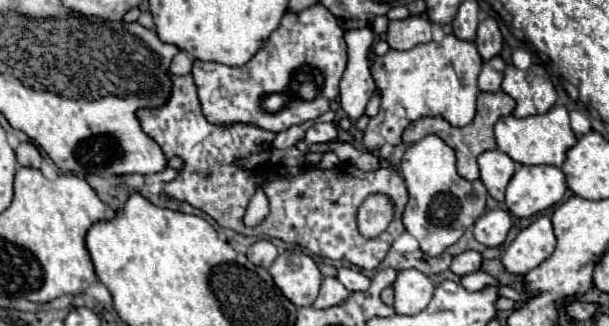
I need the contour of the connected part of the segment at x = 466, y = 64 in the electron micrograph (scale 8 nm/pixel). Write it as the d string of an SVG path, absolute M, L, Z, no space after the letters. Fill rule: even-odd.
M452 34L444 36L442 42L432 40L406 52L388 50L384 56L376 56L372 76L380 90L380 112L370 118L364 130L364 148L376 152L384 144L398 146L402 142L402 130L424 116L440 116L456 128L470 124L476 116L476 98L480 92L476 80L480 70L482 58L476 44L462 42Z

